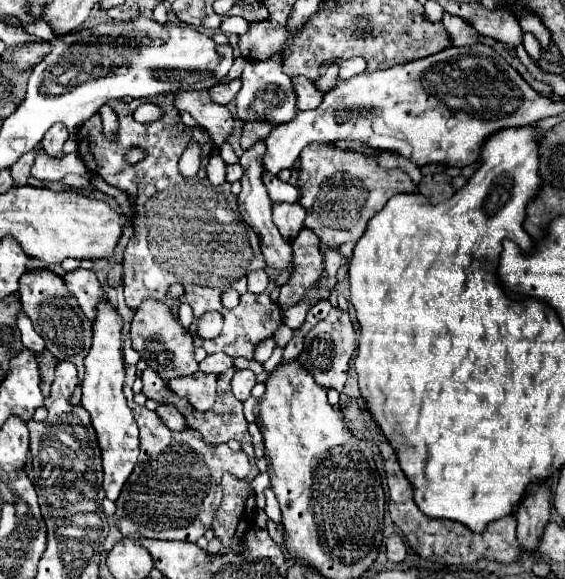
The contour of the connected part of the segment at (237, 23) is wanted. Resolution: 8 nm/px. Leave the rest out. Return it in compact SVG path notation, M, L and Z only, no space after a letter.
M229 16L221 24L221 32L223 34L237 34L237 36L241 36L247 30L249 30L249 22L245 18L241 18L241 16Z

